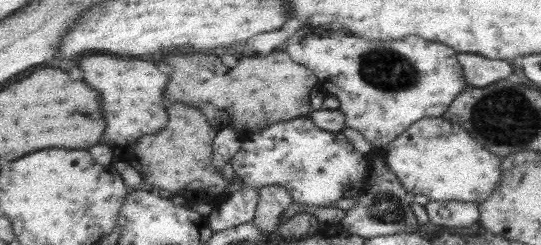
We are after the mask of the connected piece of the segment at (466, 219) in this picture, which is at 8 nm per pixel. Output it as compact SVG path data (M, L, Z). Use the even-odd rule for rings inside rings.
M428 201L424 206L431 228L442 225L446 227L467 227L479 220L479 210L475 203L456 201Z

